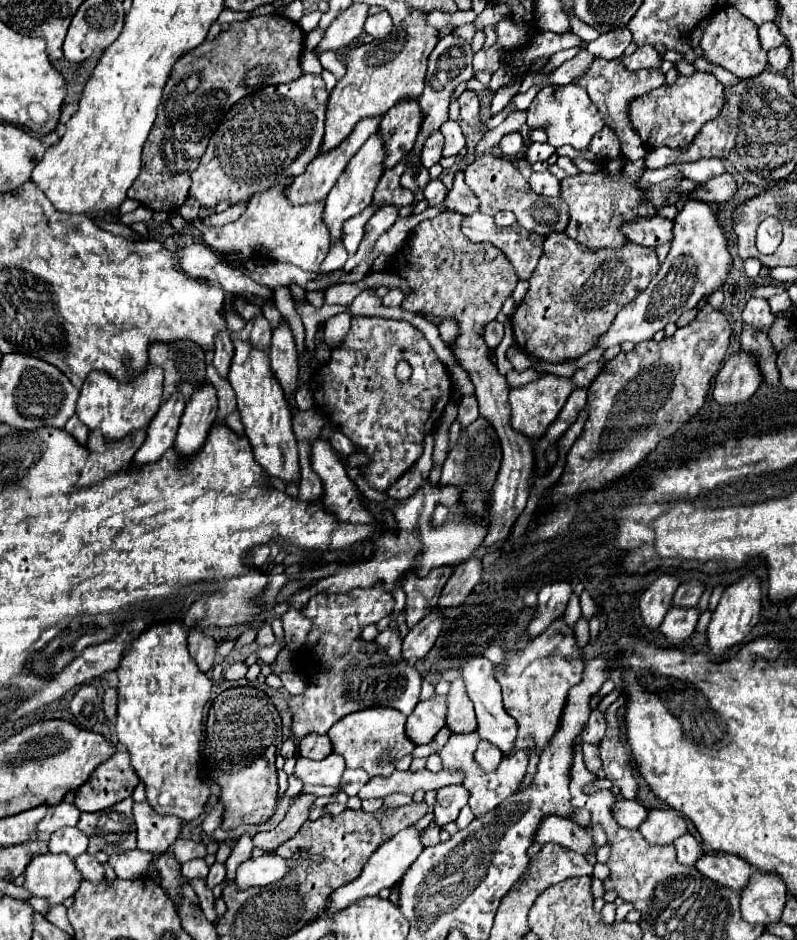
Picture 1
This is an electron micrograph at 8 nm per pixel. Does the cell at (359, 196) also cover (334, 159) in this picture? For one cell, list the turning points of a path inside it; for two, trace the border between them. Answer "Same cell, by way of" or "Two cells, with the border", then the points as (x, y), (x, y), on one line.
Two cells, with the border (325, 201), (331, 188), (335, 186), (351, 158), (367, 142), (369, 136), (379, 131)

